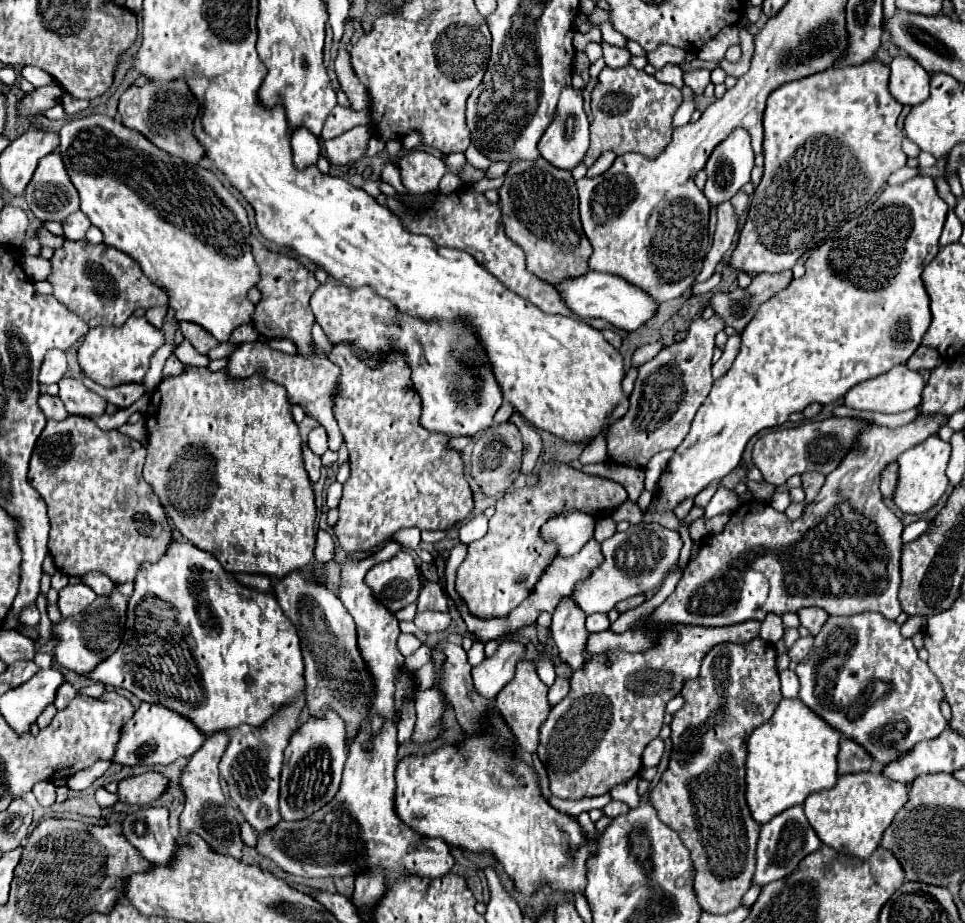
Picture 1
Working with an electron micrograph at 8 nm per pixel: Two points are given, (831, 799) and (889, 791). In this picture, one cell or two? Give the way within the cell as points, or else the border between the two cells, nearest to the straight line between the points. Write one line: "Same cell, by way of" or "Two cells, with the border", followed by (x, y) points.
Same cell, by way of (831, 797), (845, 785), (860, 778)

